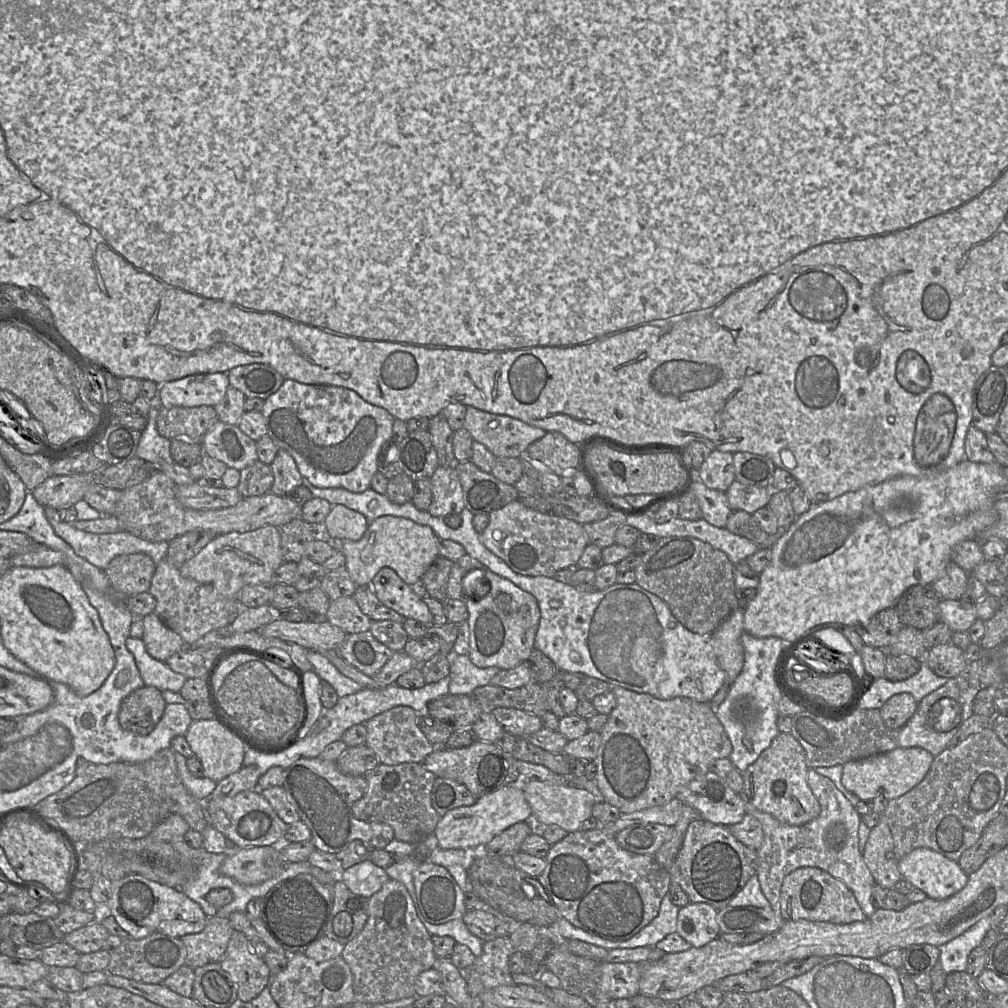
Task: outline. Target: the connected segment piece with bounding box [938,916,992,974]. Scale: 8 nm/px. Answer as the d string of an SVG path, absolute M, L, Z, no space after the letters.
M991 916L984 917L961 935L939 946L939 961L944 972L966 971L969 954L982 944L984 935L991 927Z

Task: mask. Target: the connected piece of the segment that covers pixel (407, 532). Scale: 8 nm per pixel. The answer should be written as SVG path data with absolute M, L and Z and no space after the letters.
M380 516L368 525L364 535L357 541L331 540L334 549L340 550L346 560L346 569L356 586L370 585L377 572L383 567L393 569L408 585L412 585L422 576L439 557L440 539L427 525L392 516Z

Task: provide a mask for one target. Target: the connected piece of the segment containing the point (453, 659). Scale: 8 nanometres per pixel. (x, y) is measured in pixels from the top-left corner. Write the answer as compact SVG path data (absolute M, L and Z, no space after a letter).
M453 654L450 657L449 693L470 695L477 687L490 684L491 679L499 671L497 667L477 667L468 655Z

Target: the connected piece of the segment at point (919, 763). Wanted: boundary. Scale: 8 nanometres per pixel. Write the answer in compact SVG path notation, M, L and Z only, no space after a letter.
M920 747L896 748L869 758L849 761L843 765L842 784L860 800L873 800L878 795L893 800L909 792L926 776L934 756Z

